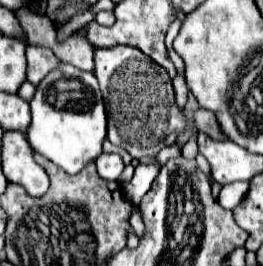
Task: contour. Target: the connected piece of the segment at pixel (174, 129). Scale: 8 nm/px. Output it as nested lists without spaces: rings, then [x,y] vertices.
[[[119,45],[115,49],[95,49],[95,77],[99,79],[107,109],[107,139],[113,145],[125,147],[133,159],[145,161],[145,159],[153,159],[163,147],[175,143],[177,135],[185,127],[185,117],[175,105],[173,85],[167,71],[163,71],[163,67],[159,67],[139,49],[133,49],[129,45]]]

